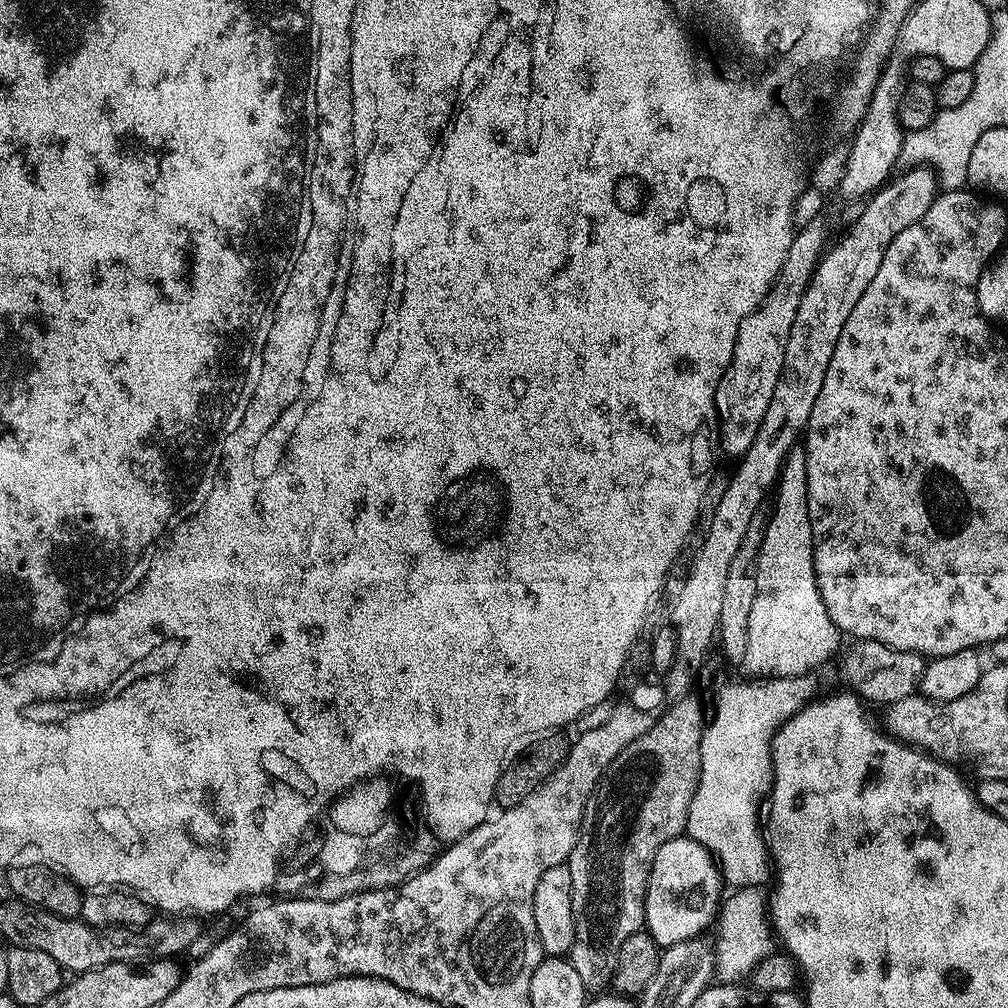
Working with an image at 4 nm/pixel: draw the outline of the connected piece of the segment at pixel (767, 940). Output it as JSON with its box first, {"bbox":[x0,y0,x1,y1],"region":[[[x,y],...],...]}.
{"bbox":[715,888,774,983],"region":[[[740,888],[740,889],[735,889],[730,895],[732,895],[728,900],[727,898],[721,903],[720,906],[720,911],[718,914],[718,918],[720,920],[722,920],[722,936],[719,938],[718,942],[716,941],[716,945],[715,945],[715,953],[716,953],[716,970],[717,970],[717,977],[719,979],[722,979],[725,983],[739,983],[740,981],[743,981],[742,978],[747,979],[750,975],[751,972],[754,968],[754,966],[756,966],[758,964],[758,962],[760,962],[762,960],[762,958],[768,956],[771,953],[771,950],[773,948],[771,948],[772,946],[772,940],[773,940],[773,944],[774,944],[774,938],[772,935],[772,928],[771,925],[769,924],[769,921],[767,920],[768,918],[768,906],[764,897],[764,900],[761,896],[762,892],[760,888]]]}

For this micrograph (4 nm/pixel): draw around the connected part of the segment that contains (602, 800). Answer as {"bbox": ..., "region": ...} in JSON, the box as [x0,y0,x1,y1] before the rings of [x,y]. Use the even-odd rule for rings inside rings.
{"bbox":[566,695,706,982],"region":[[[695,695],[669,703],[668,709],[652,721],[650,730],[642,738],[634,738],[622,754],[610,762],[584,807],[584,820],[576,837],[576,845],[566,861],[572,883],[574,906],[574,942],[570,959],[574,970],[585,982],[611,981],[618,950],[630,934],[641,931],[644,923],[644,895],[648,889],[648,872],[654,854],[668,840],[685,835],[686,818],[694,798],[696,783],[700,781],[700,735],[706,724],[706,712],[700,709]]]}

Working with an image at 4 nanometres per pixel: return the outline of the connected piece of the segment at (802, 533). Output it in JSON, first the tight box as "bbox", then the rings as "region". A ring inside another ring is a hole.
{"bbox":[743,446,842,678],"region":[[[797,446],[786,454],[774,489],[776,501],[772,504],[772,513],[768,516],[760,537],[760,549],[756,555],[756,593],[754,604],[750,606],[748,622],[748,641],[743,671],[752,678],[786,678],[787,676],[807,676],[815,673],[819,664],[824,664],[840,648],[842,633],[833,620],[828,617],[826,606],[820,597],[814,574],[814,554],[812,553],[812,527],[808,509],[808,491],[806,490],[806,450]]]}

